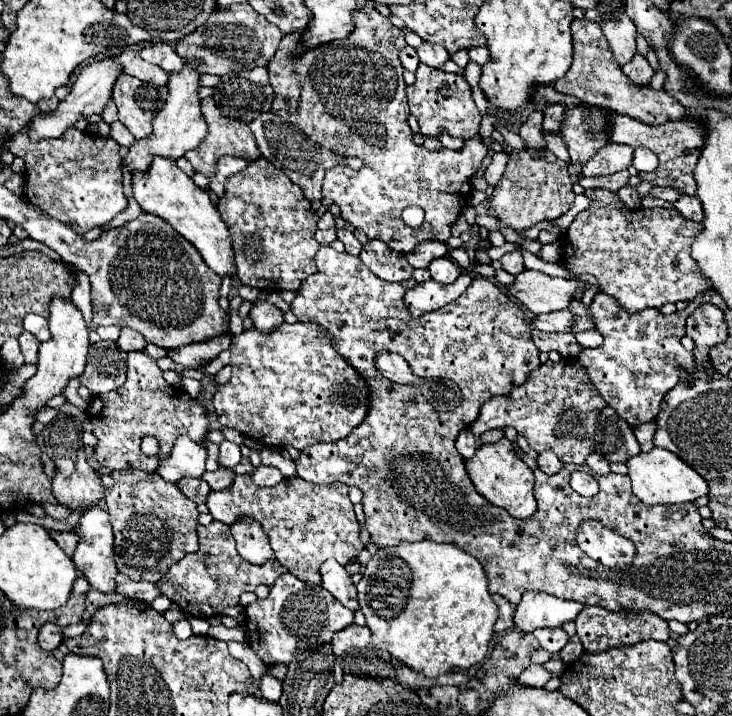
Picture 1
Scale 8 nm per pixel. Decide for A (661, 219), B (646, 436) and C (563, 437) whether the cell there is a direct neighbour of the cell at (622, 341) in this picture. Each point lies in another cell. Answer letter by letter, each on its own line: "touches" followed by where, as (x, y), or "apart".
A: touches (623, 307)
B: touches (643, 422)
C: touches (591, 381)

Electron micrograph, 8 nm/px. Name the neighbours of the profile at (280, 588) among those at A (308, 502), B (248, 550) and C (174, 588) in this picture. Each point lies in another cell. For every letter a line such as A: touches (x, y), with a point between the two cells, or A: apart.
A: touches (301, 579)
B: apart
C: touches (277, 578)

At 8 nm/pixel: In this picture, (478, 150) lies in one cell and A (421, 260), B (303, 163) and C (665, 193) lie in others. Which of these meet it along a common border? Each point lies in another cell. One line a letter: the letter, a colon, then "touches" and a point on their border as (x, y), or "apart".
A: touches (424, 240)
B: touches (324, 147)
C: apart

